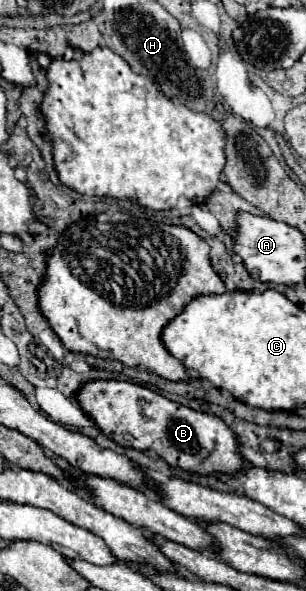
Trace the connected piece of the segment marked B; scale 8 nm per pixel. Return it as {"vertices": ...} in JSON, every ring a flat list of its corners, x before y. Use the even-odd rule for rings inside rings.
{"vertices":[[92,381,80,389,78,401,80,401,82,409,86,411,86,415,96,423,96,427,106,437,110,437,112,441,116,441,122,447,132,447,138,451,152,449,170,467,176,467,176,469,182,469,186,473,194,473,200,477,220,475,220,473,234,477,238,471,244,471,248,467,248,461,240,453,240,441,238,441,236,433,220,417,178,405,146,387,138,387,134,383,124,383,124,381]]}

